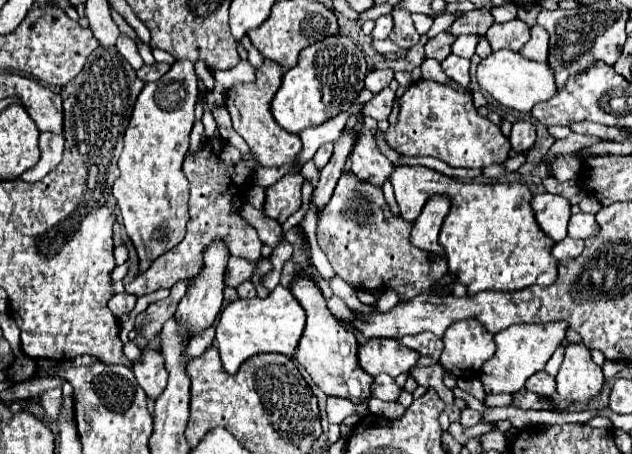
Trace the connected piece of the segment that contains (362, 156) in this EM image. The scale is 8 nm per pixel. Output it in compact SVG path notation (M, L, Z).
M365 118L363 132L357 136L357 146L353 148L349 160L351 160L351 172L361 182L369 182L373 186L383 186L385 180L391 178L393 166L391 162L379 152L373 130L377 130L377 120Z

